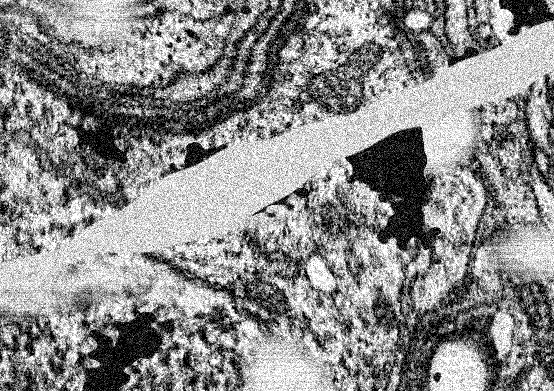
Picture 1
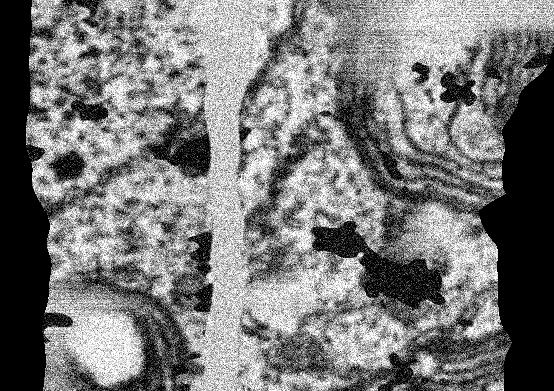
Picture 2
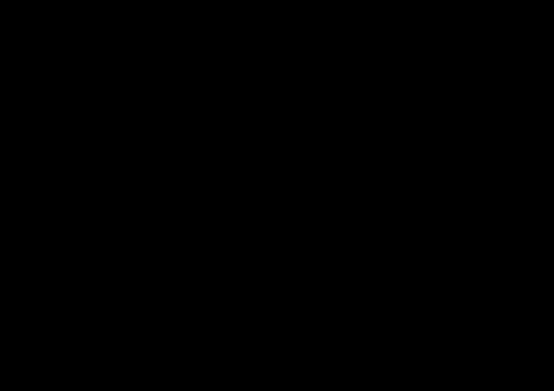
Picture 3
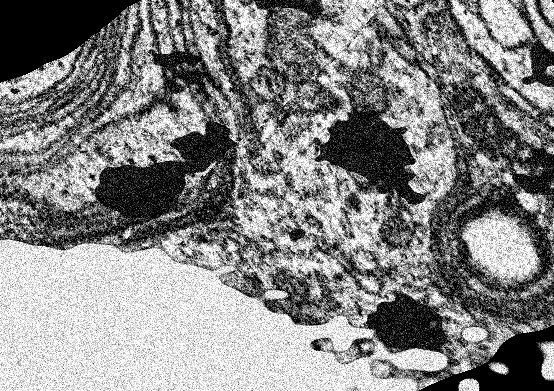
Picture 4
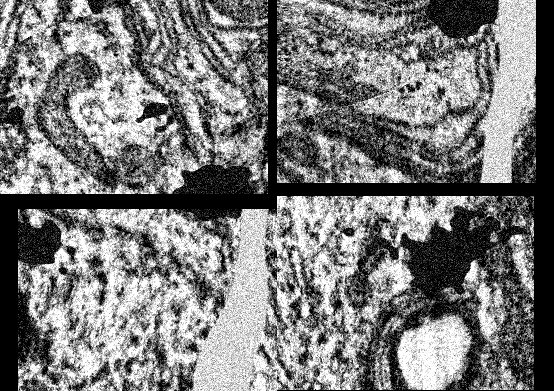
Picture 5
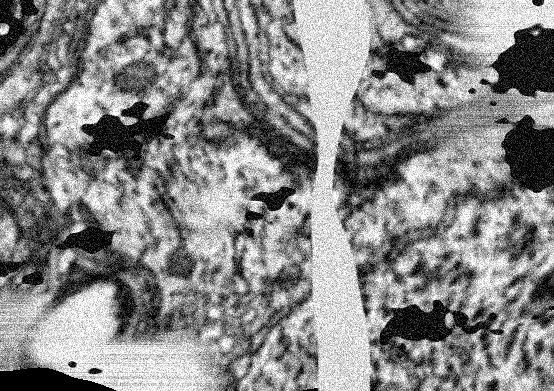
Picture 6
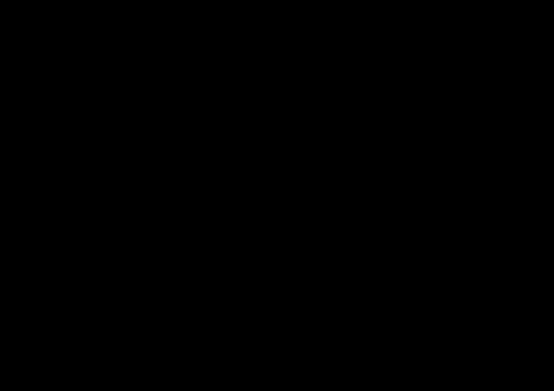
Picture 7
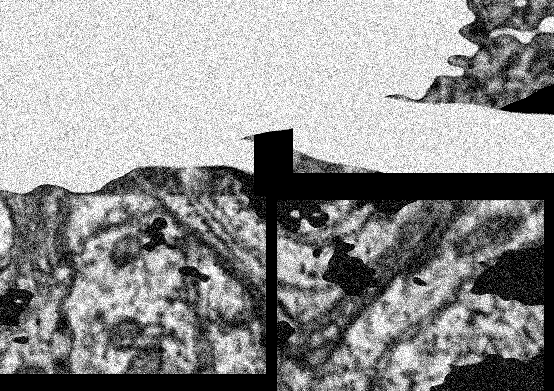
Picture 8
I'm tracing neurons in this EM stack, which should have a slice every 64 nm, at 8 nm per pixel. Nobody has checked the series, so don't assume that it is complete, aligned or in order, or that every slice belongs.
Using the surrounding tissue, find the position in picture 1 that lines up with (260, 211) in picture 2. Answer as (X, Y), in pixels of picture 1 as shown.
(302, 268)

